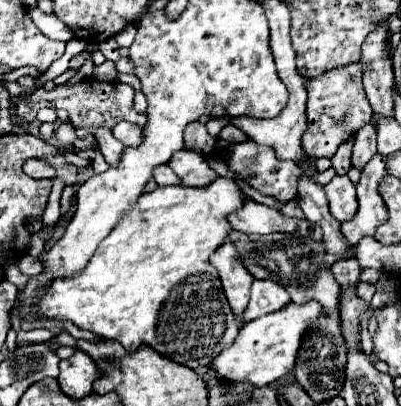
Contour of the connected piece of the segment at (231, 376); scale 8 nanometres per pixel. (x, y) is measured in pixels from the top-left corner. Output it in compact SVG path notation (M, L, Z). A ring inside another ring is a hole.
M289 303L281 311L261 315L251 323L243 323L239 335L235 337L235 343L229 349L223 349L219 357L209 365L209 369L213 369L221 381L229 383L251 383L255 387L275 383L293 369L301 337L305 329L313 321L317 321L319 313L321 313L319 303L307 303L307 305Z

